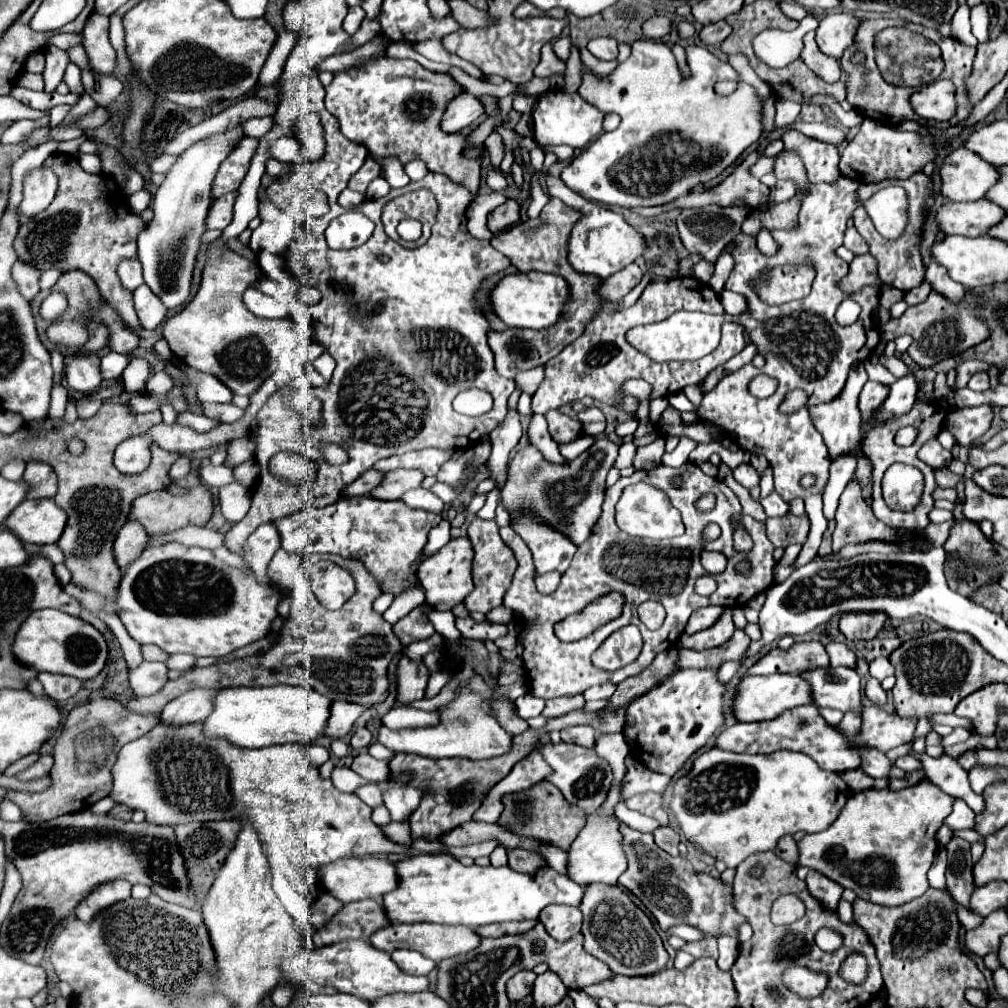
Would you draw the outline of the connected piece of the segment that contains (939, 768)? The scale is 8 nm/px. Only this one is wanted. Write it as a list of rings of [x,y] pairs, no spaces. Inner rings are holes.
[[[913,752],[913,756],[921,760],[931,782],[937,784],[943,792],[947,792],[949,796],[963,798],[975,814],[981,814],[985,810],[985,798],[971,790],[969,780],[967,780],[967,772],[961,766],[957,766],[957,762],[951,756],[945,754],[941,758],[931,758],[925,752],[923,754]]]

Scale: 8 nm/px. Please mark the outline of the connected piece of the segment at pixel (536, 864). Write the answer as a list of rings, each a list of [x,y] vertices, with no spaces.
[[[507,848],[507,856],[509,856],[509,866],[517,872],[527,872],[527,874],[535,874],[537,870],[545,868],[547,862],[539,852],[533,850],[523,850],[523,848]]]

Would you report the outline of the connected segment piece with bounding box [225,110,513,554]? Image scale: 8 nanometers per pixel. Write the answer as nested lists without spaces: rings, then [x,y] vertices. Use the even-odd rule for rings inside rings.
[[[323,110],[321,118],[323,118],[325,142],[327,142],[327,144],[325,144],[325,154],[323,154],[319,160],[305,160],[303,164],[291,164],[289,172],[287,172],[287,174],[283,174],[283,176],[279,176],[279,178],[277,178],[277,182],[275,182],[275,184],[271,184],[271,186],[267,188],[267,196],[269,196],[269,200],[271,200],[277,208],[281,208],[281,210],[285,210],[285,208],[303,208],[303,206],[305,206],[305,202],[303,202],[303,198],[301,198],[301,190],[315,188],[315,190],[325,192],[325,196],[329,198],[329,206],[331,206],[329,214],[325,214],[325,216],[321,216],[321,218],[315,218],[315,216],[311,216],[311,214],[305,214],[305,218],[297,224],[297,228],[295,228],[295,236],[293,236],[293,242],[291,242],[291,244],[289,244],[289,248],[287,248],[285,260],[287,260],[287,268],[297,268],[297,272],[293,272],[293,274],[295,274],[295,276],[297,276],[303,284],[309,284],[309,286],[313,286],[313,288],[317,288],[317,290],[321,292],[321,302],[319,302],[319,304],[315,304],[315,306],[313,306],[313,312],[311,312],[311,324],[313,324],[313,340],[315,340],[315,342],[323,342],[325,347],[322,344],[311,344],[299,358],[299,364],[304,362],[302,359],[305,361],[314,360],[317,356],[317,352],[318,356],[320,356],[324,353],[325,348],[327,348],[327,352],[335,358],[337,366],[335,366],[335,372],[333,372],[333,394],[328,393],[328,385],[324,385],[324,392],[319,394],[319,400],[323,402],[323,422],[325,422],[325,426],[319,430],[319,438],[321,438],[323,442],[337,442],[337,444],[341,444],[341,446],[347,450],[347,454],[349,454],[349,464],[343,464],[343,466],[329,466],[329,464],[323,460],[321,450],[315,450],[315,452],[313,452],[313,458],[315,458],[315,462],[317,462],[317,478],[315,478],[315,482],[301,484],[301,486],[293,486],[293,484],[289,484],[289,482],[285,482],[285,480],[279,480],[277,476],[273,476],[273,474],[269,472],[269,460],[271,460],[271,456],[273,456],[273,454],[277,454],[277,452],[279,452],[279,448],[271,448],[271,424],[257,424],[257,426],[251,430],[251,436],[255,438],[255,460],[257,460],[257,464],[261,466],[259,488],[257,488],[257,492],[255,492],[255,494],[253,494],[253,498],[251,498],[251,508],[249,508],[247,516],[245,516],[241,522],[237,522],[237,524],[235,524],[235,526],[233,526],[233,528],[225,534],[225,546],[227,546],[229,550],[233,550],[235,554],[241,554],[245,538],[247,538],[247,536],[249,536],[249,534],[251,534],[251,532],[259,526],[259,524],[273,522],[273,520],[283,518],[283,516],[287,516],[287,514],[293,514],[293,512],[297,512],[297,510],[301,510],[301,508],[305,508],[305,506],[317,506],[317,508],[321,508],[321,506],[327,506],[327,504],[337,502],[337,500],[339,500],[339,496],[341,496],[341,492],[343,492],[343,488],[345,488],[347,484],[351,484],[353,480],[357,480],[357,478],[359,478],[365,470],[369,470],[369,468],[371,468],[377,460],[389,458],[389,456],[393,456],[393,454],[405,454],[405,452],[411,452],[411,450],[423,450],[423,448],[441,448],[441,450],[449,450],[449,448],[467,448],[467,446],[471,446],[471,444],[473,444],[473,438],[465,438],[465,436],[467,436],[467,434],[471,434],[471,432],[477,428],[477,418],[463,416],[463,414],[457,414],[457,412],[453,410],[451,400],[453,400],[459,392],[469,390],[469,388],[479,388],[479,390],[487,390],[487,392],[491,392],[491,396],[493,396],[493,400],[495,400],[493,410],[491,410],[491,430],[493,430],[497,424],[501,424],[501,422],[505,420],[505,416],[507,416],[507,398],[509,398],[509,396],[511,396],[511,392],[513,392],[513,380],[505,380],[503,376],[499,376],[499,374],[497,374],[497,370],[495,370],[495,366],[493,366],[493,352],[491,352],[491,348],[489,348],[489,344],[487,344],[487,334],[489,334],[491,326],[489,326],[489,320],[483,316],[483,312],[479,310],[479,306],[477,306],[477,304],[475,304],[475,300],[473,300],[473,298],[475,298],[475,292],[477,292],[477,290],[479,290],[479,286],[481,286],[481,282],[483,282],[487,276],[495,274],[495,272],[503,272],[503,270],[507,270],[511,262],[509,262],[509,258],[505,258],[501,252],[497,252],[497,250],[491,246],[491,242],[489,242],[489,240],[477,240],[477,238],[473,238],[473,236],[467,232],[467,216],[465,216],[465,212],[467,212],[467,206],[473,202],[473,198],[475,198],[475,196],[473,196],[473,194],[471,194],[465,186],[459,186],[457,182],[451,182],[447,176],[429,172],[429,174],[427,174],[421,182],[411,182],[409,186],[405,186],[405,188],[401,188],[401,190],[391,190],[391,192],[383,198],[366,199],[360,205],[360,210],[375,224],[373,236],[371,236],[371,238],[369,238],[363,246],[357,246],[357,248],[351,248],[351,250],[331,250],[331,248],[327,246],[327,242],[325,242],[323,232],[325,232],[325,228],[329,226],[329,222],[331,222],[335,216],[339,216],[341,206],[337,204],[337,196],[339,196],[339,194],[347,188],[347,182],[349,182],[349,178],[351,178],[353,170],[357,170],[357,168],[365,162],[365,156],[369,154],[369,150],[367,150],[363,144],[359,144],[359,142],[351,142],[351,140],[347,140],[347,138],[343,136],[341,128],[339,128],[337,118],[335,118],[335,116],[331,116],[327,110]],[[419,188],[429,188],[429,190],[433,190],[433,194],[437,196],[437,202],[439,202],[439,214],[437,214],[437,224],[433,226],[433,234],[431,234],[431,238],[429,238],[423,246],[413,248],[413,250],[407,250],[407,248],[399,246],[395,240],[387,238],[387,234],[385,234],[385,230],[383,230],[383,222],[381,222],[381,212],[383,212],[383,207],[389,202],[389,200],[393,200],[393,198],[397,198],[397,196],[401,196],[401,194],[405,194],[405,192],[419,190]],[[311,248],[313,248],[313,260],[305,260],[305,254],[309,254],[309,250],[311,250]],[[379,254],[387,254],[387,256],[389,256],[389,262],[387,262],[387,264],[379,262],[379,258],[377,258]],[[333,280],[347,282],[347,284],[351,286],[351,292],[339,292],[339,290],[333,290],[333,288],[331,288],[331,282],[333,282]]]

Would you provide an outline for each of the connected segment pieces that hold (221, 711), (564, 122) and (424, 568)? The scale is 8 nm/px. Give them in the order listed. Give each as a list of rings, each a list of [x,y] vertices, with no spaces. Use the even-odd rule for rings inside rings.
[[[305,686],[271,688],[223,688],[215,696],[215,708],[205,724],[205,734],[225,738],[235,746],[263,748],[273,744],[311,744],[325,732],[331,712],[331,700]]]
[[[549,90],[539,98],[533,112],[533,130],[539,144],[569,144],[573,148],[585,148],[595,136],[603,132],[601,128],[603,112],[585,102],[577,92],[565,94],[561,90]]]
[[[451,538],[441,550],[423,560],[419,564],[417,576],[419,584],[425,590],[427,604],[431,604],[435,610],[451,610],[457,602],[463,602],[465,596],[473,590],[471,562],[473,562],[473,548],[469,538]]]

